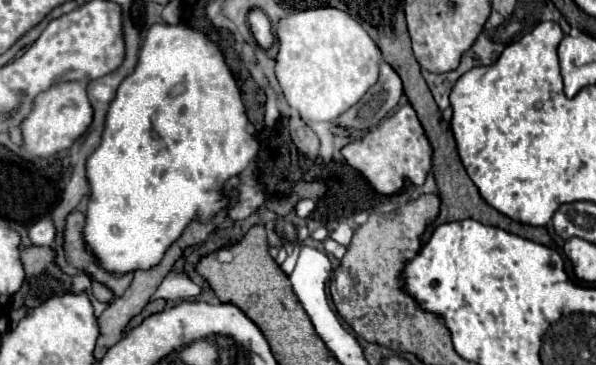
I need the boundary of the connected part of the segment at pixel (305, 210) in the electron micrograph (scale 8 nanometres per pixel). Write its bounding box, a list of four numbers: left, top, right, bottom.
[295,199,316,218]

